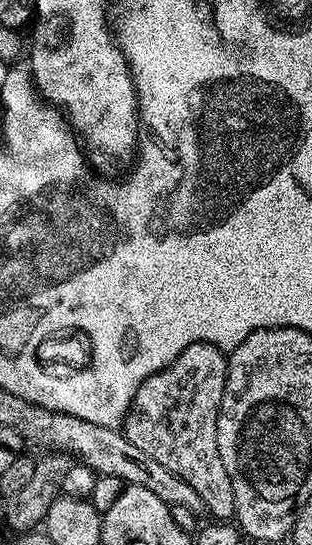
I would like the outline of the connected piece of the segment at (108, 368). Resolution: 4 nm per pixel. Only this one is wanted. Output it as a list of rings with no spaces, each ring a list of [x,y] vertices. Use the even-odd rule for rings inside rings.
[[[91,337],[96,349],[93,364],[75,375],[59,375],[44,372],[42,379],[34,379],[32,387],[22,387],[22,398],[28,397],[29,403],[40,405],[49,411],[60,413],[78,413],[84,421],[97,422],[101,418],[99,411],[104,411],[103,422],[108,425],[125,424],[126,414],[130,412],[136,389],[148,377],[166,368],[165,365],[154,365],[143,351],[118,349],[118,343],[106,343],[106,337]]]

